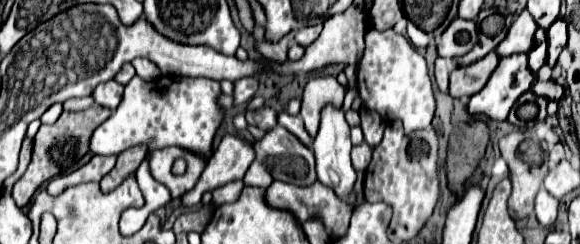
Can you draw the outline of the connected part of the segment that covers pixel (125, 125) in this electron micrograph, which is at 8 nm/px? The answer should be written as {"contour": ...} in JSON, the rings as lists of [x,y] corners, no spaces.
{"contour":[[[133,77],[125,85],[119,107],[105,123],[93,131],[89,151],[95,155],[113,155],[139,143],[149,145],[149,151],[179,145],[209,159],[217,127],[223,119],[223,109],[217,105],[219,93],[219,83],[207,79],[161,77],[155,81],[143,81]]]}

